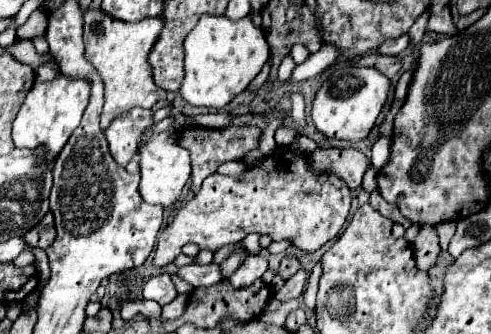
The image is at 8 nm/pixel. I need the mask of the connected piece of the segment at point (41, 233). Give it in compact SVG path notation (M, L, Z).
M52 212L46 214L46 218L42 218L32 230L28 230L28 234L24 234L24 240L30 246L38 246L38 248L48 248L52 246L52 242L56 240L56 228L54 228L54 216Z

